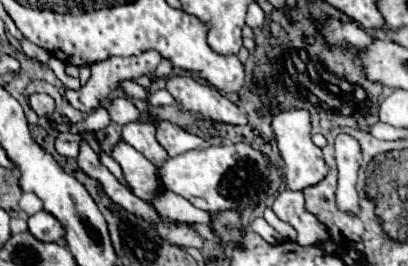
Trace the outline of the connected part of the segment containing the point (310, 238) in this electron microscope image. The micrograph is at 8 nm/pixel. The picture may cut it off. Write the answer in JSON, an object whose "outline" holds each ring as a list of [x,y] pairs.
{"outline":[[[282,191],[274,205],[272,211],[278,215],[278,219],[290,223],[296,231],[298,231],[298,239],[296,243],[306,247],[306,245],[314,245],[318,239],[326,239],[326,227],[304,209],[304,195],[302,191]]]}

